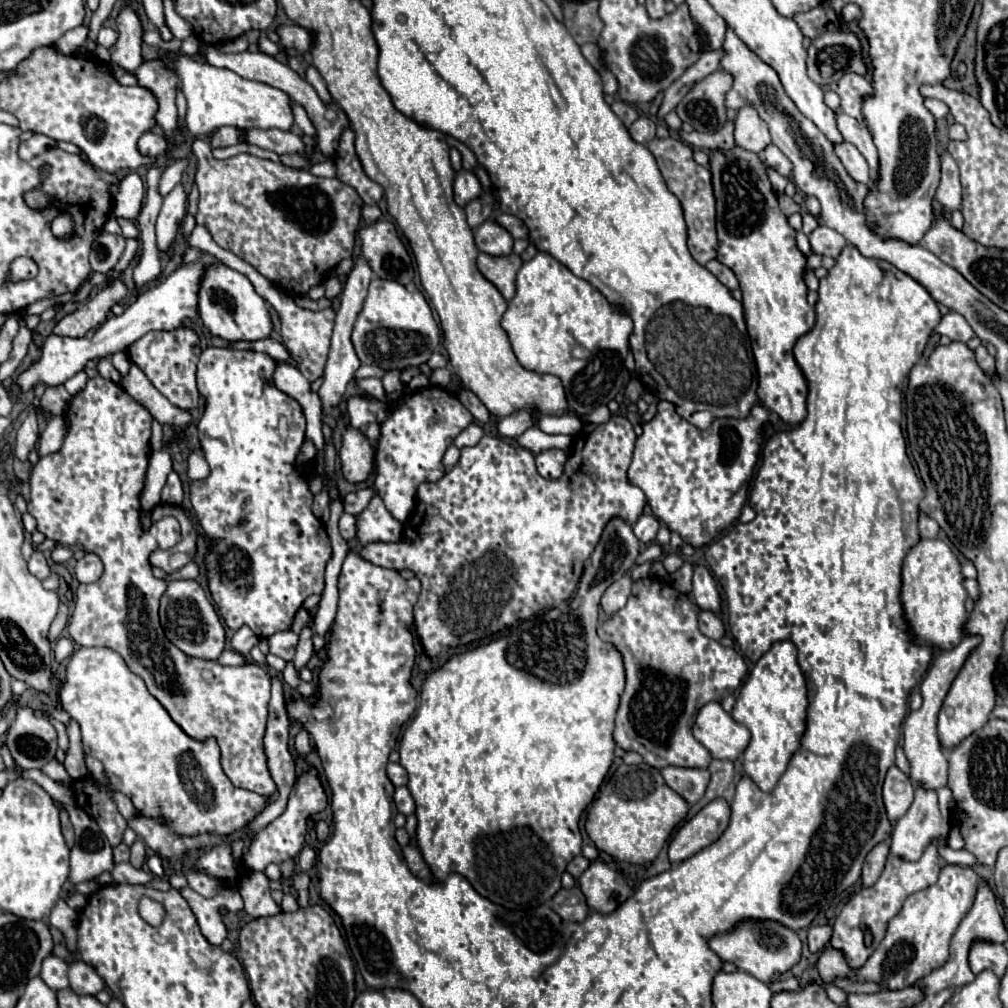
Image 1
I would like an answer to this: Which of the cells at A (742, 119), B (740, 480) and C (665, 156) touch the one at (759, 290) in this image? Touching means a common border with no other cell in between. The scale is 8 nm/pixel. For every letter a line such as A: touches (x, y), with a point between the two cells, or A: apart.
A: touches (746, 149)
B: touches (764, 407)
C: touches (715, 210)

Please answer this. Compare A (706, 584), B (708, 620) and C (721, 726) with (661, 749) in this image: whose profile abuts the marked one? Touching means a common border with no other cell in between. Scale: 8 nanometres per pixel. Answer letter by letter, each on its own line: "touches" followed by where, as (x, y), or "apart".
A: touches (694, 602)
B: touches (698, 625)
C: touches (694, 735)

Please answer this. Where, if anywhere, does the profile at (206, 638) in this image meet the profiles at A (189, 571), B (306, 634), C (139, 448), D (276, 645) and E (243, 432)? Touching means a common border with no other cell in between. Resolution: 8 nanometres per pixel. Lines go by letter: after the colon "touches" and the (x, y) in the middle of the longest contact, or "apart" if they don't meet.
A: touches (181, 579)
B: apart
C: touches (169, 640)
D: apart
E: touches (219, 614)

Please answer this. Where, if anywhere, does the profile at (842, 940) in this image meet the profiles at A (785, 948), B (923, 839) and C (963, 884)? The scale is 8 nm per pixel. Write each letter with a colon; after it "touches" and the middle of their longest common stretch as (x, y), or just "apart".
A: apart
B: touches (911, 860)
C: touches (886, 927)

